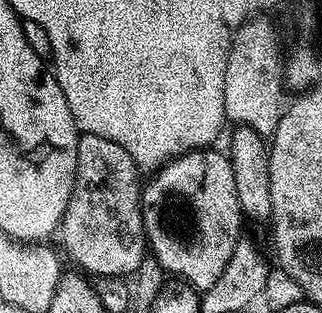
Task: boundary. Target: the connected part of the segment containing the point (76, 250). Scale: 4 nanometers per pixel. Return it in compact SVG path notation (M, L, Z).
M82 134L79 137L79 145L77 146L77 170L75 171L75 185L71 191L71 197L67 203L67 209L63 215L63 223L61 225L61 236L63 232L63 248L62 251L72 256L77 263L80 264L84 273L90 274L92 277L98 278L103 276L129 277L143 261L143 257L148 255L149 245L147 243L147 233L143 231L143 202L141 199L141 180L139 184L139 176L141 169L133 162L133 158L129 154L129 150L125 150L125 146L117 146L117 142L109 142L109 138L97 138L97 134Z

